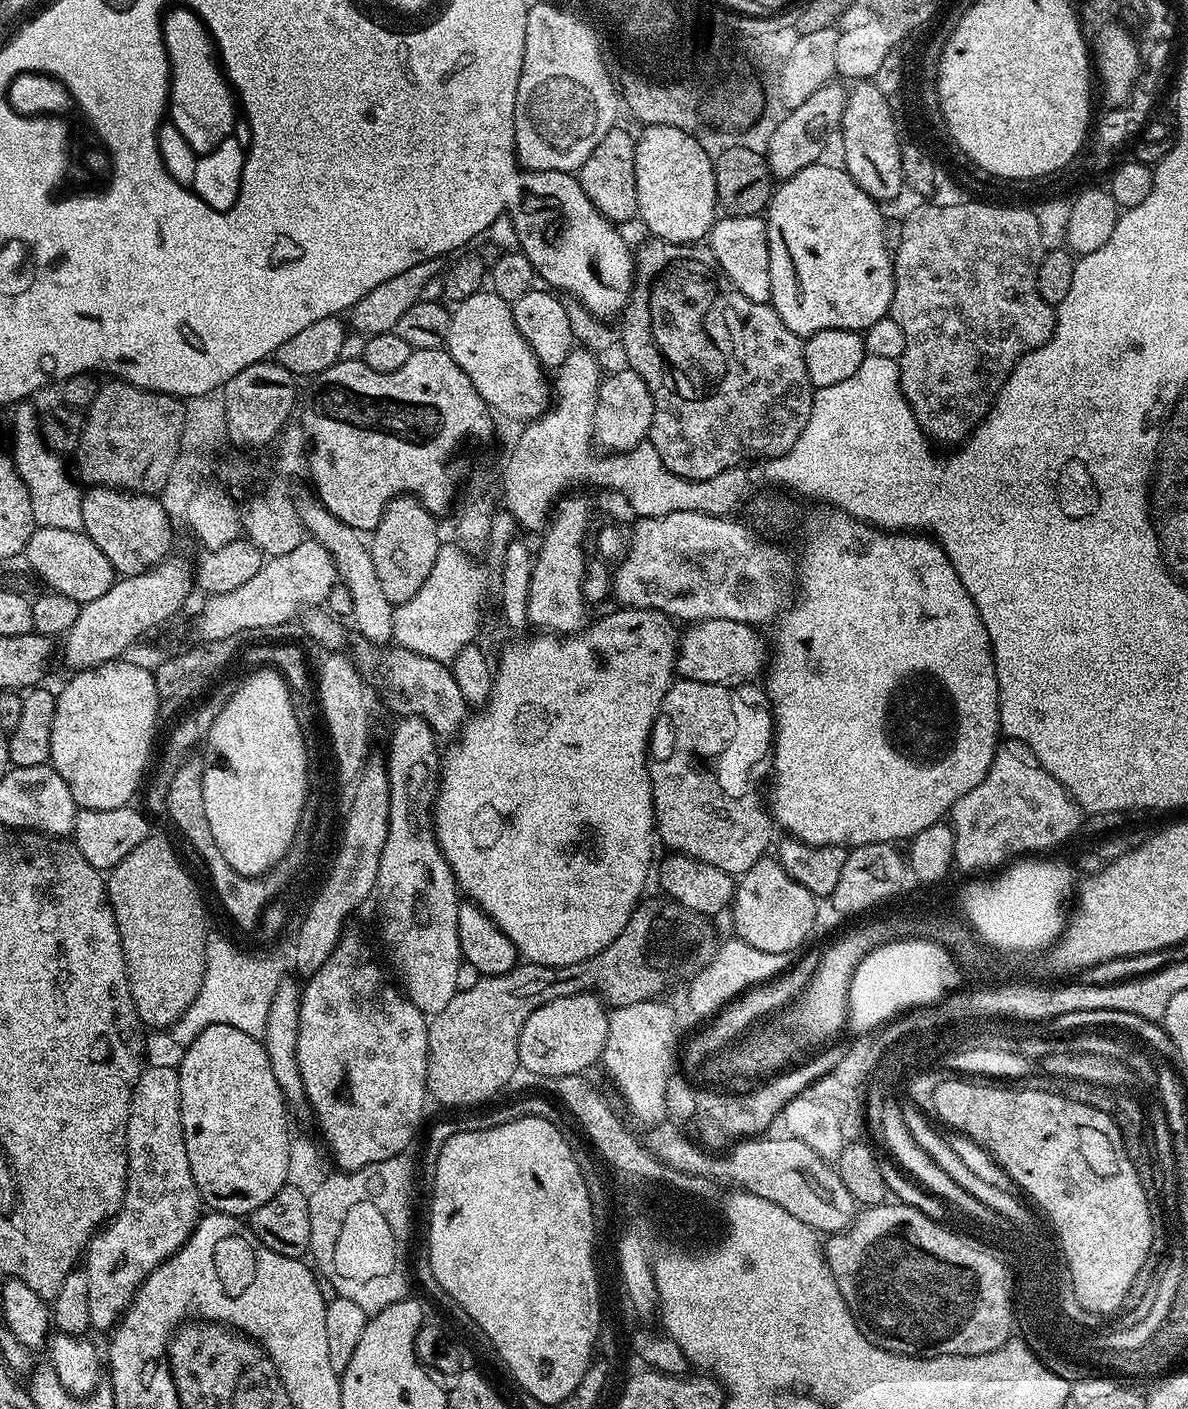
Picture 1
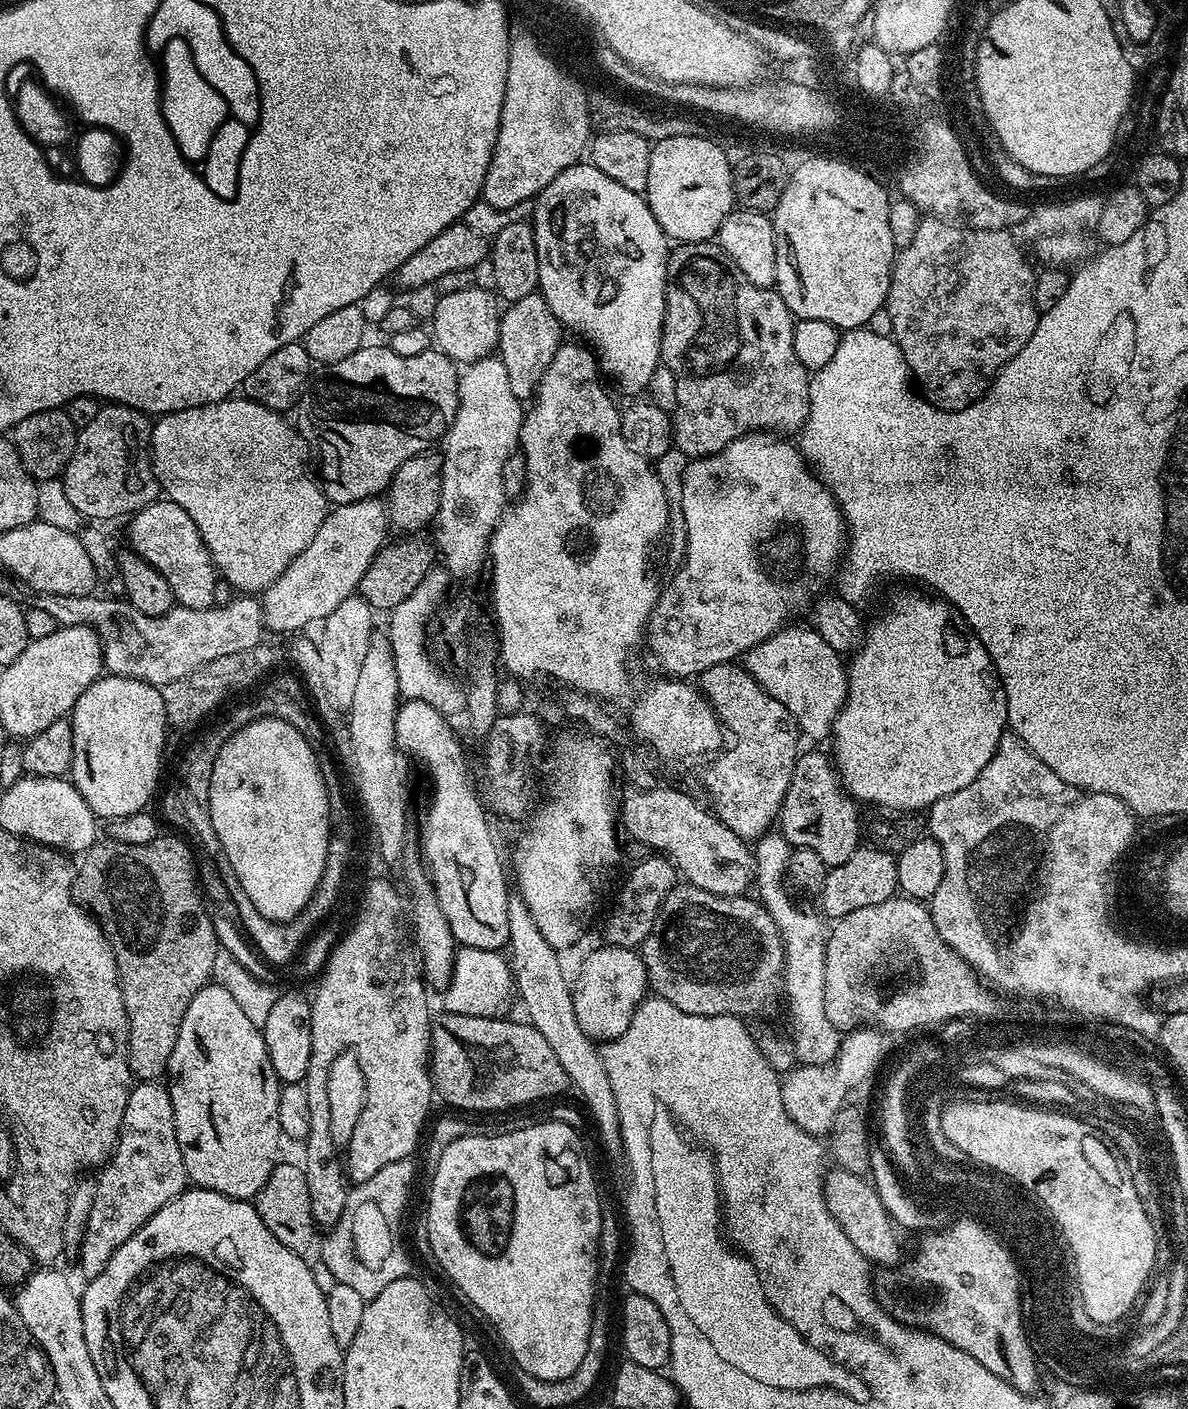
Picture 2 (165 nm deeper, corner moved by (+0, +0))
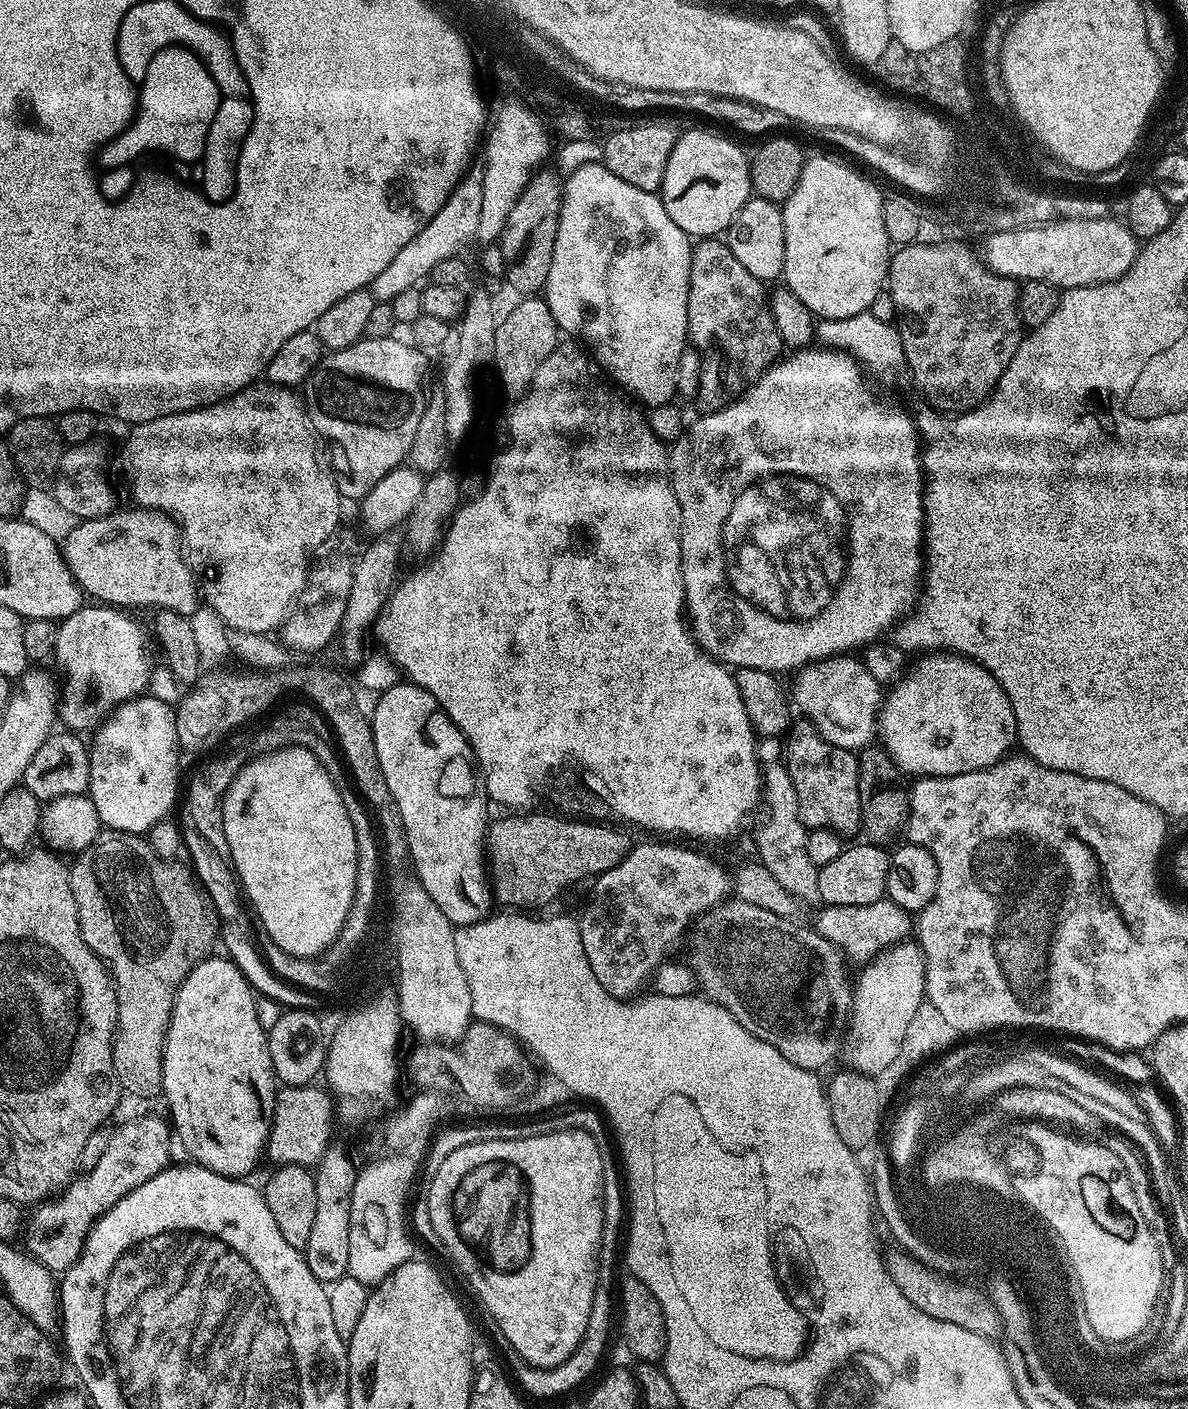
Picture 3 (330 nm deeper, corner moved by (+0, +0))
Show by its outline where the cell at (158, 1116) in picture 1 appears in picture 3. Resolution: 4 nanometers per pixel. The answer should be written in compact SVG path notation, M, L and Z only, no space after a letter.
M140 1116L137 1120L126 1121L120 1129L117 1127L110 1138L110 1146L106 1146L106 1154L102 1154L98 1163L80 1174L84 1176L77 1175L51 1202L41 1203L29 1218L28 1225L26 1220L22 1236L24 1232L23 1247L27 1254L52 1273L64 1273L79 1258L84 1239L97 1217L142 1186L142 1182L169 1167L168 1132L170 1136L169 1121L160 1116Z

